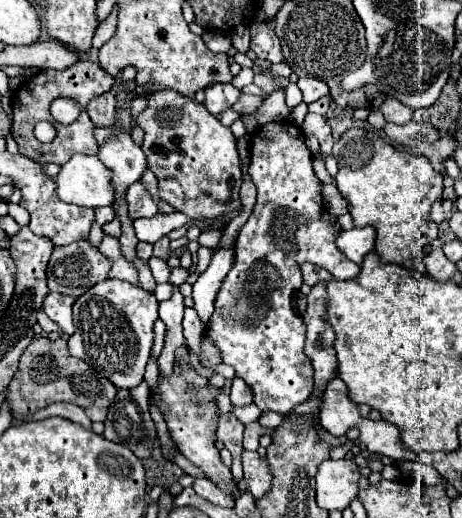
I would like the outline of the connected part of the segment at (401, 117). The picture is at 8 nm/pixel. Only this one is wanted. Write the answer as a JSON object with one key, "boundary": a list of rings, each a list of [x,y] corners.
{"boundary":[[[387,97],[381,105],[381,113],[385,115],[385,121],[391,121],[391,123],[397,123],[397,125],[403,125],[407,121],[411,121],[411,115],[413,111],[407,107],[407,105],[401,105],[401,101],[393,99],[393,97]]]}

